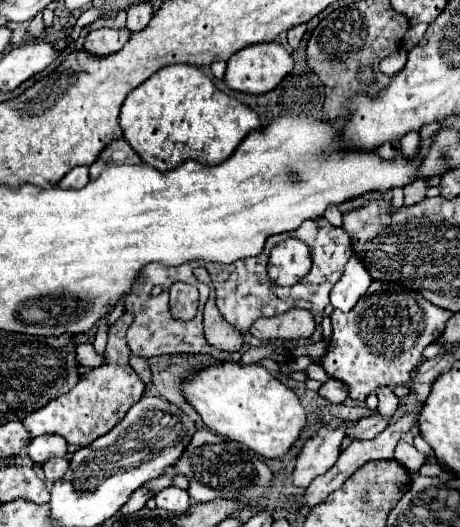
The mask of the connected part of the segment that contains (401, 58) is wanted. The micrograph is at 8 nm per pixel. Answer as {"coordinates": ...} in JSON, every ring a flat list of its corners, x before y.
{"coordinates":[[399,49,397,53,391,53,385,61,381,61,379,71,385,73,385,75,389,75,389,77,393,77,393,73,401,71,405,67,405,63,407,63,407,51]]}

